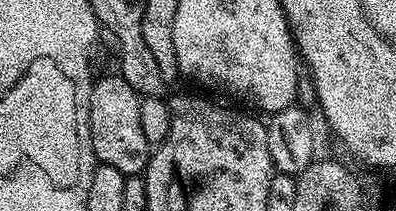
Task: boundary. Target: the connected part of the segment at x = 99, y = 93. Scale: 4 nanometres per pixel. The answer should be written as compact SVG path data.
M118 75L97 76L92 82L88 108L92 150L99 164L115 167L125 175L143 174L150 156L150 146L146 134L142 131L140 98L134 87L130 87L130 83L126 83L126 79Z

